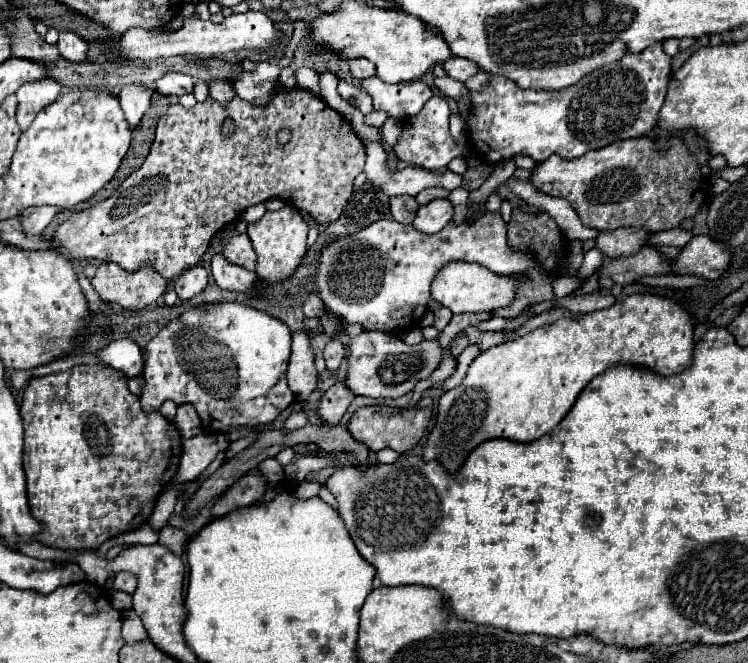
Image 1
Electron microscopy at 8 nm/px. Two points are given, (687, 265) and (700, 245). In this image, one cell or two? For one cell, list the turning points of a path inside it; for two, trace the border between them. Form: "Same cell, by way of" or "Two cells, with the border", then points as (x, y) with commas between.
Same cell, by way of (694, 257)

